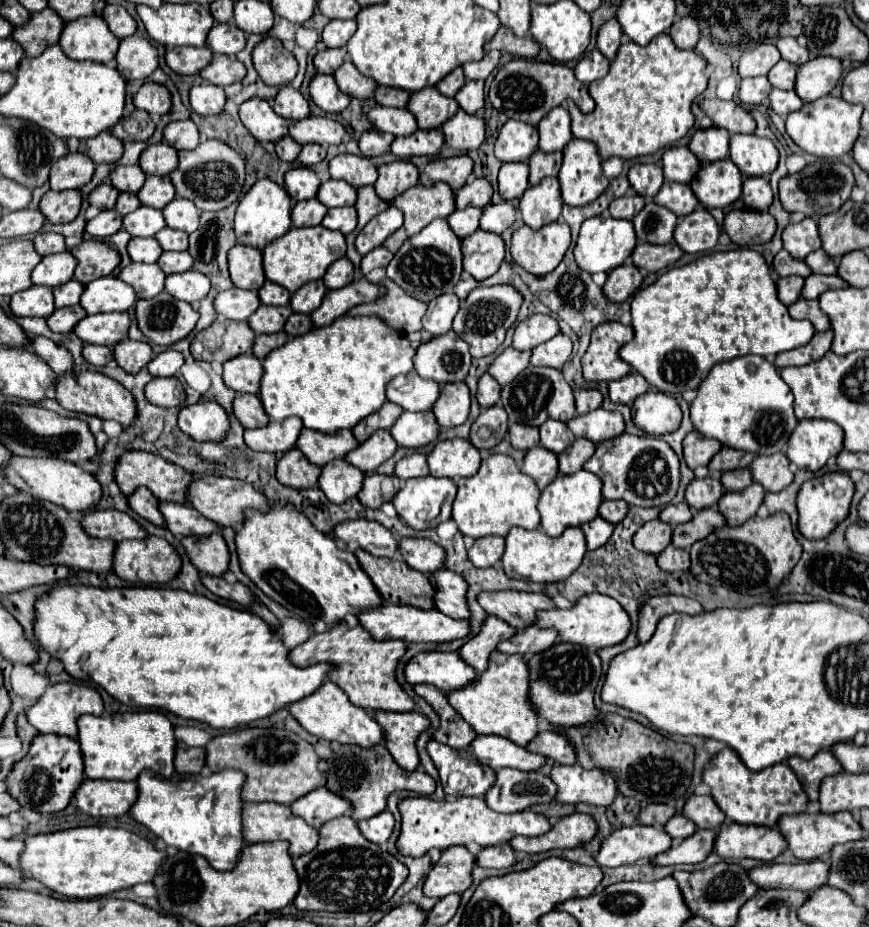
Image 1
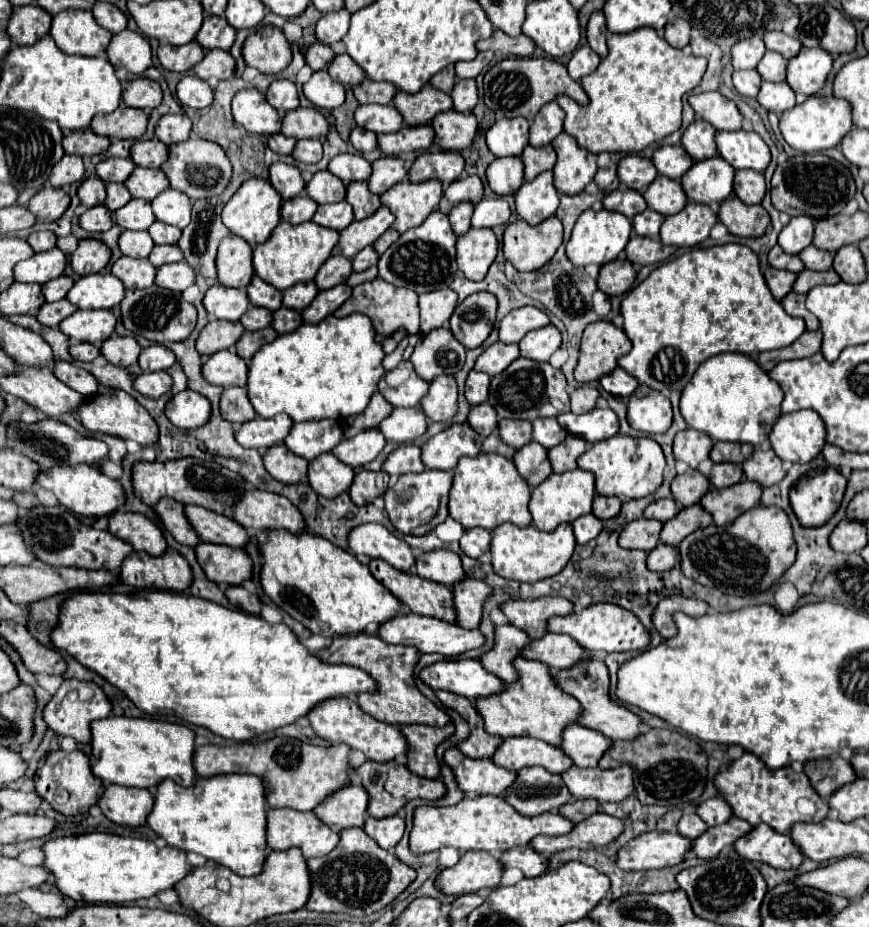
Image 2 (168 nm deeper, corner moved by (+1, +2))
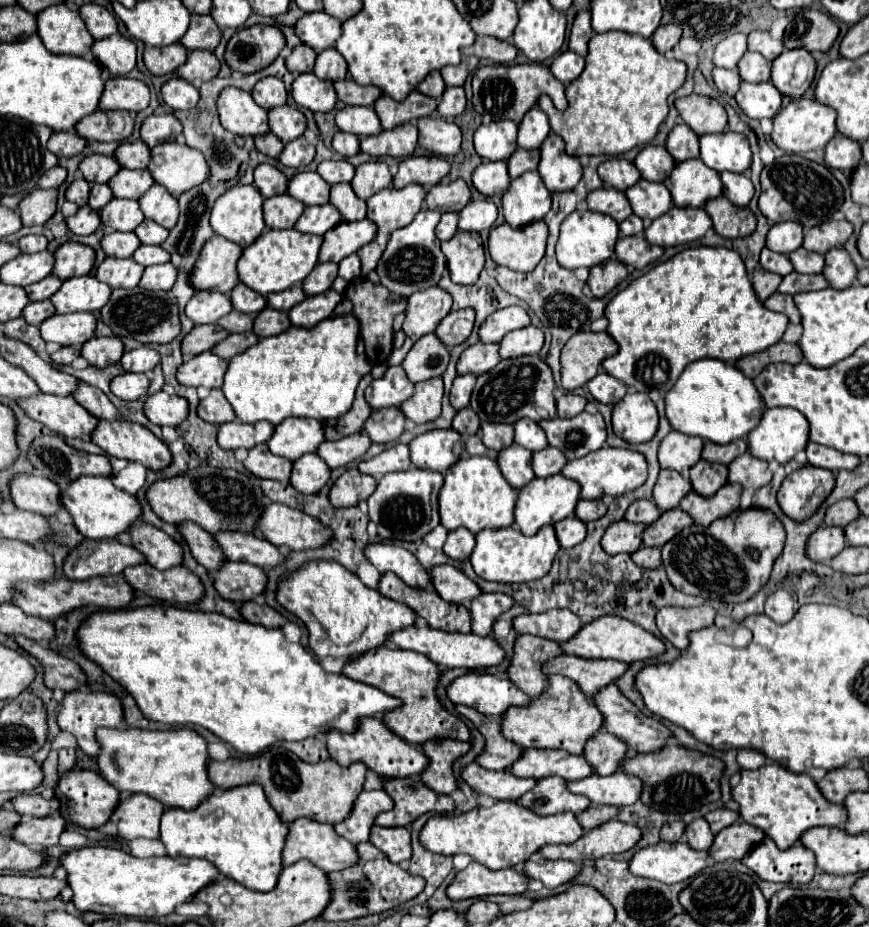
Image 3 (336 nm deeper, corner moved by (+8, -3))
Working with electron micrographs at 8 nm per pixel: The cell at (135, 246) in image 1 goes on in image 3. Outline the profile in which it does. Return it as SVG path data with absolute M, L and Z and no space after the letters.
M110 232L102 238L102 250L114 258L130 258L138 246L140 240L134 232Z

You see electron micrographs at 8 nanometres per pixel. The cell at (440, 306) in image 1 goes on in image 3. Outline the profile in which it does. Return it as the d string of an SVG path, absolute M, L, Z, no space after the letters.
M432 286L422 292L414 292L406 302L408 304L402 330L412 338L412 342L416 342L420 336L436 330L438 322L450 312L452 296L446 290Z

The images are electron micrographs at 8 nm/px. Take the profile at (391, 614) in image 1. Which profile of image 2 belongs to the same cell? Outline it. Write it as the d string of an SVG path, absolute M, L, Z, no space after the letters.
M415 613L397 615L391 621L379 625L379 637L385 643L407 645L407 647L415 647L421 653L441 653L445 657L461 655L469 649L481 647L485 641L479 629L463 629L457 623L447 623L447 621L439 621L435 617L423 617L423 615L415 615Z

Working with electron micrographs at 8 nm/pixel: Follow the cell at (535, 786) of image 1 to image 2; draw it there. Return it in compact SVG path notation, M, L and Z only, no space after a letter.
M523 767L517 771L515 783L507 789L507 803L517 813L533 817L555 811L571 799L561 775L553 775L543 767Z

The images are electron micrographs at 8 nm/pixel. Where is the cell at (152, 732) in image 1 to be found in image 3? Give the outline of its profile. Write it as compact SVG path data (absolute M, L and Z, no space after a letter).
M100 728L96 736L102 744L100 774L120 792L140 792L160 800L166 808L194 810L216 790L208 778L208 742L192 728Z

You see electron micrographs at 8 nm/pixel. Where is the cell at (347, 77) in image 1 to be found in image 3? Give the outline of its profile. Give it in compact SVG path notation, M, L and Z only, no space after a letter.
M326 48L316 56L316 64L314 64L314 74L318 78L324 80L344 80L348 76L348 68L346 68L346 60L342 58L342 54L336 48Z

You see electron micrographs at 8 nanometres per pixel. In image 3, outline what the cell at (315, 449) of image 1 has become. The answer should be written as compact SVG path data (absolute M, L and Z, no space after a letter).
M286 418L280 422L268 440L268 448L276 456L298 460L308 452L316 452L324 440L324 430L318 420L312 418Z

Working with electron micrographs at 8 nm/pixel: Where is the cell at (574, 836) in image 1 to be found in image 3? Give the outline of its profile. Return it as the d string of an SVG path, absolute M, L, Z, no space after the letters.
M610 820L608 824L602 824L600 828L586 832L576 844L544 846L540 854L546 860L584 862L584 860L596 860L596 858L628 852L640 842L640 838L642 832L638 826L620 820Z

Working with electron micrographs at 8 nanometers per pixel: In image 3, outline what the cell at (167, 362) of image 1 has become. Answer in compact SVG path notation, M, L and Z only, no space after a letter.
M140 346L136 350L124 352L120 364L124 372L148 372L160 362L160 354L150 346Z

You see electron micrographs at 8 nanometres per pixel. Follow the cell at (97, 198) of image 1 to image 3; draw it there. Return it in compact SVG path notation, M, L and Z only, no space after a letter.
M76 178L68 190L66 190L66 200L78 204L78 206L84 206L88 202L88 192L90 192L90 184L84 180L84 178Z

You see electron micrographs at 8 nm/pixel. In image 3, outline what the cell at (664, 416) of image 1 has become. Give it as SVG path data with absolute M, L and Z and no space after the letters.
M626 394L614 406L612 428L628 444L648 442L658 428L658 410L648 394Z

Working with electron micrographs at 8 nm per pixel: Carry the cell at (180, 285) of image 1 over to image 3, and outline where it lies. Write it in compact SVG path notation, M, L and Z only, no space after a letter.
M166 262L166 264L156 264L148 266L142 274L140 286L148 290L170 290L176 282L176 268Z

